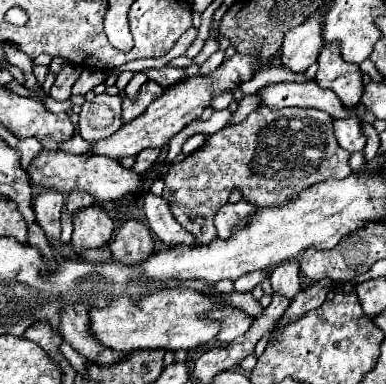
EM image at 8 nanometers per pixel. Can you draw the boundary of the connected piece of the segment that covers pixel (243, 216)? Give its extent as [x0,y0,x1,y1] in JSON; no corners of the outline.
[215,199,257,239]

